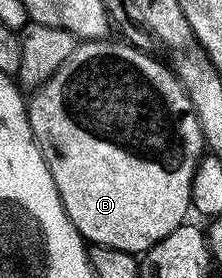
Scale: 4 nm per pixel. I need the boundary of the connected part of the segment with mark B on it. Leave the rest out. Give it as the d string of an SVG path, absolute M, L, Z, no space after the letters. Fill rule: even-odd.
M84 41L75 44L74 50L64 63L53 75L37 86L34 93L29 94L26 107L26 122L30 125L30 130L34 136L34 142L38 145L40 155L52 175L52 183L56 183L56 191L60 195L60 203L68 215L68 219L78 229L78 234L82 240L90 245L103 245L104 247L116 247L120 251L128 251L135 255L141 255L146 250L160 243L176 227L180 227L187 220L186 212L191 212L190 204L190 184L194 178L194 172L198 162L204 156L206 144L204 135L200 131L200 123L196 119L196 111L188 99L182 84L175 79L174 72L165 64L162 65L154 57L149 57L146 53L141 53L134 45L125 45L122 41Z

